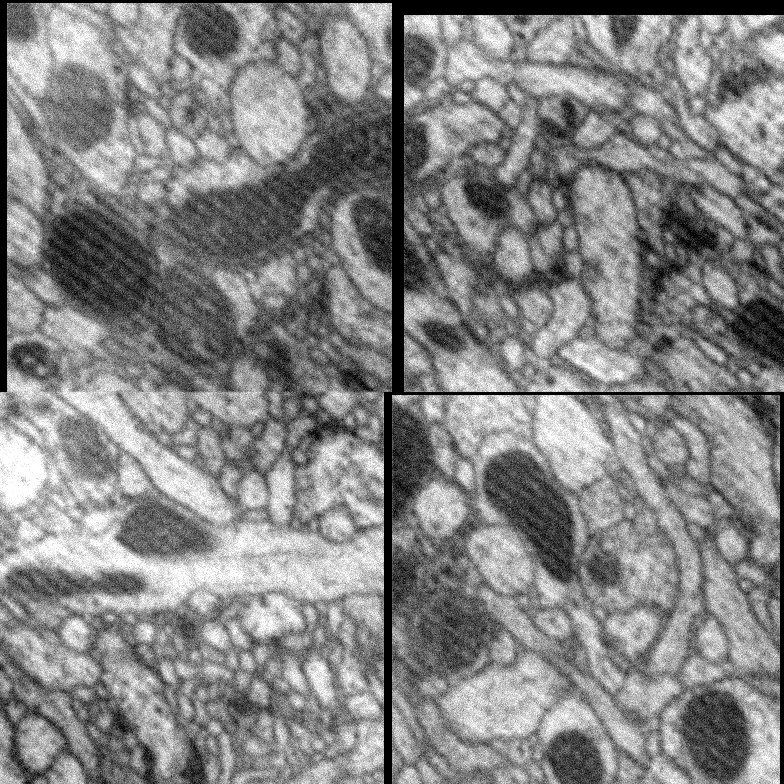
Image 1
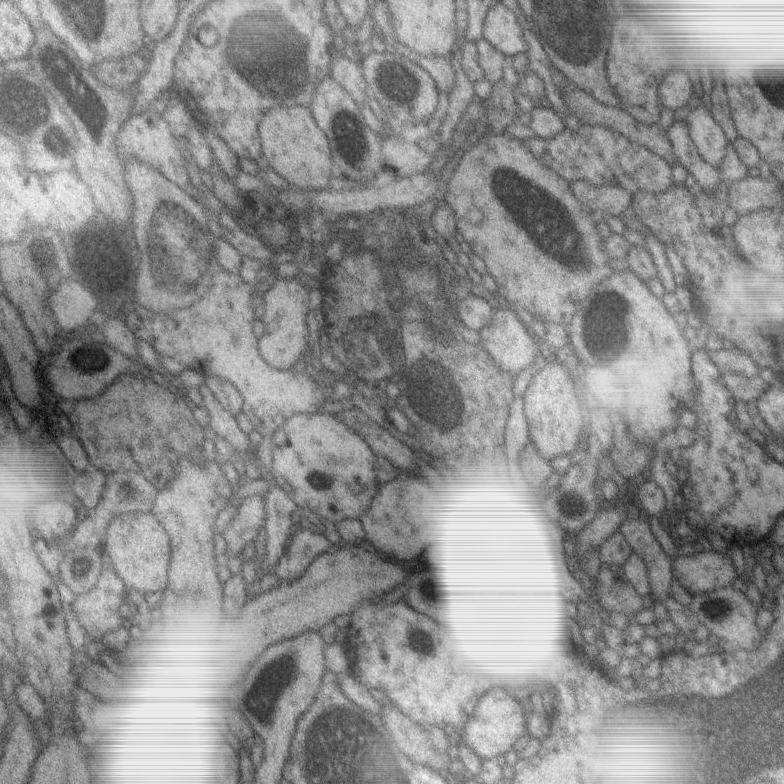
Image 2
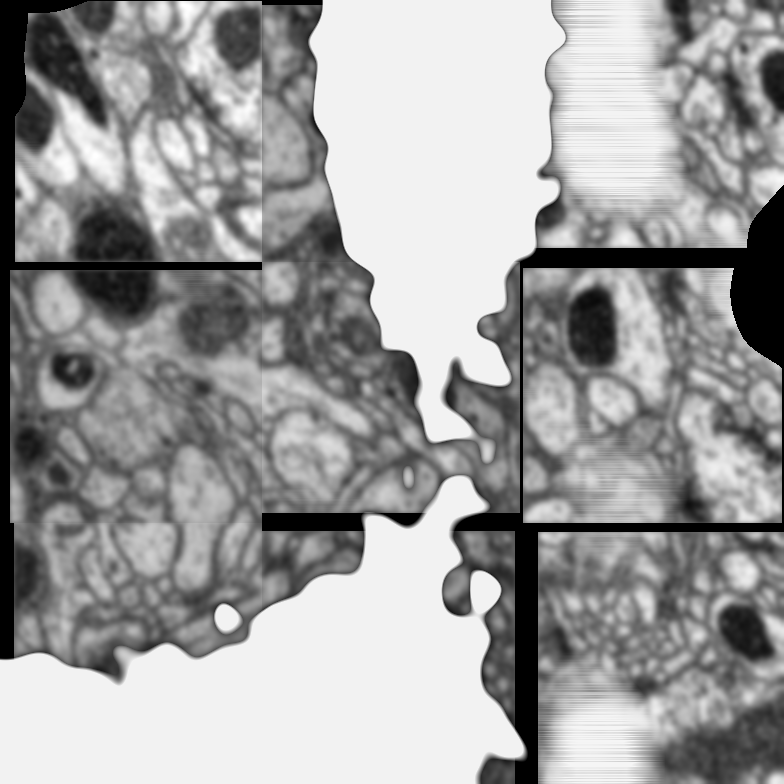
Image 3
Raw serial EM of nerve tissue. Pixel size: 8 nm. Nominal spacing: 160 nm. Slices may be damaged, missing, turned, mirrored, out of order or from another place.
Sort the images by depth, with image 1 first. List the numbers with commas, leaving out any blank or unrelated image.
1, 3, 2

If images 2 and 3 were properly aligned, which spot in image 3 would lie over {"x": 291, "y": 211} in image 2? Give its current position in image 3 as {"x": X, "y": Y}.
{"x": 279, "y": 216}

